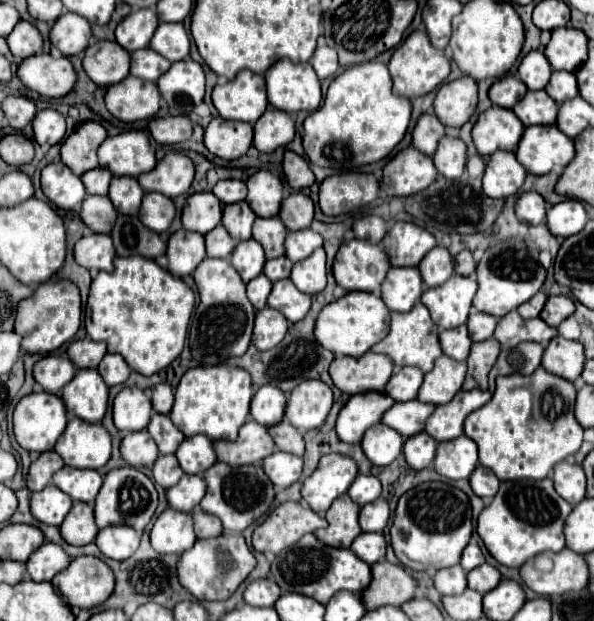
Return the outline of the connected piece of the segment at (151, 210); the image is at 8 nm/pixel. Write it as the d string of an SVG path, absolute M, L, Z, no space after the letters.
M148 193L142 199L140 205L140 221L148 227L154 229L156 233L162 233L170 227L174 219L174 203L172 199L164 197L162 193Z

